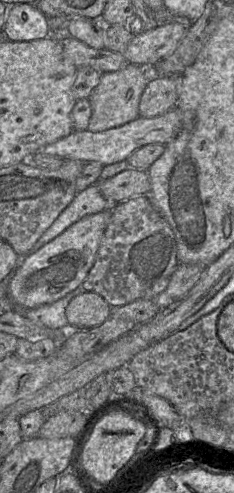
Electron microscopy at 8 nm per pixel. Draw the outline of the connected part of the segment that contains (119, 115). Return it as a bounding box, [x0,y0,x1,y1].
[87,63,152,132]

